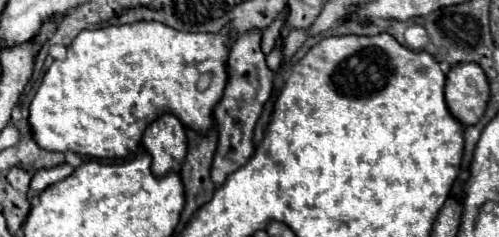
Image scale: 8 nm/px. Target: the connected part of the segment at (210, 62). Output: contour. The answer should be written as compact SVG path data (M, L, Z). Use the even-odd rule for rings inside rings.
M138 21L138 23L130 23L130 25L110 25L110 27L102 27L102 29L94 29L94 31L90 31L90 29L80 31L80 35L68 45L66 59L64 61L54 61L48 67L32 103L30 103L28 123L30 123L30 133L32 133L34 141L38 143L38 147L42 147L46 151L58 151L58 153L74 151L74 153L90 155L90 157L98 157L98 159L112 159L112 157L126 157L126 151L136 153L138 145L142 141L142 131L146 129L148 123L156 121L160 113L174 113L186 127L192 127L196 131L210 129L214 125L214 117L212 117L214 105L220 101L222 89L226 85L226 59L228 59L230 45L226 43L224 35L226 35L226 29L222 29L218 33L210 33L210 35L202 35L202 33L188 35L186 31L176 31L176 29L170 29L168 25L156 23L156 21ZM202 75L210 75L210 85L208 85L208 89L198 91L198 79Z

